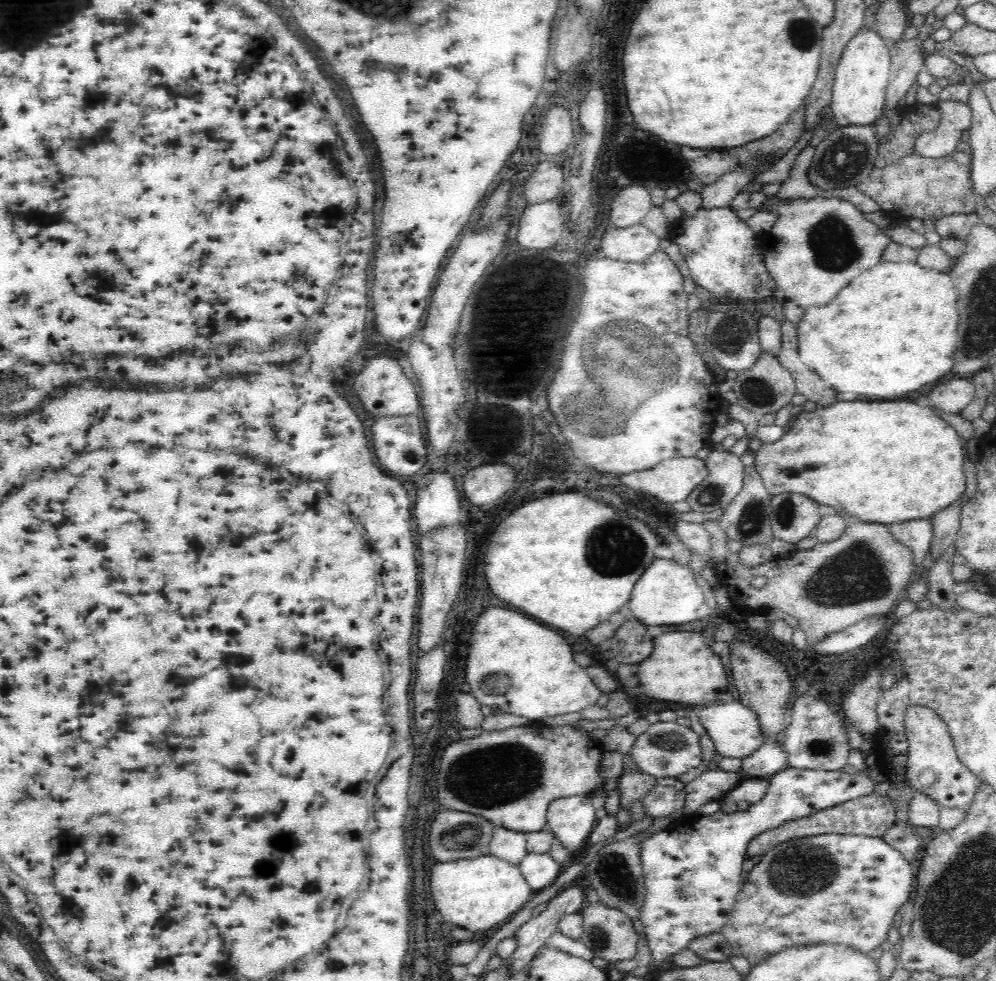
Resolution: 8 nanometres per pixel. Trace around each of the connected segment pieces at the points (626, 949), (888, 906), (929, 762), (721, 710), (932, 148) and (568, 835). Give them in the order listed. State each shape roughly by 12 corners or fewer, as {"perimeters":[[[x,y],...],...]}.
{"perimeters":[[[586,901],[580,940],[595,957],[634,957],[638,933],[622,908]],[[883,837],[764,854],[721,933],[752,965],[794,947],[860,955],[916,882]],[[930,704],[904,706],[911,785],[962,810],[977,776]],[[739,703],[697,710],[723,757],[769,740],[759,713]],[[941,100],[936,130],[915,142],[928,158],[956,150],[972,124],[966,102]],[[590,795],[560,797],[546,830],[570,855],[596,823]]]}

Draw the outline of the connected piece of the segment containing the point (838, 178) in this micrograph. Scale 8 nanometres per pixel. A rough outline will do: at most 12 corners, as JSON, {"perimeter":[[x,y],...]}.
{"perimeter":[[872,127],[835,130],[809,169],[823,190],[867,180],[877,156]]}

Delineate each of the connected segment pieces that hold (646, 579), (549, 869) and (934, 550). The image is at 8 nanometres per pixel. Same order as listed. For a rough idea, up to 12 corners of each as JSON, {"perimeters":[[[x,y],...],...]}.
{"perimeters":[[[656,559],[630,608],[650,626],[705,622],[692,570]],[[529,853],[519,867],[539,892],[563,872],[548,853]],[[961,502],[936,512],[929,553],[935,561],[957,537]]]}

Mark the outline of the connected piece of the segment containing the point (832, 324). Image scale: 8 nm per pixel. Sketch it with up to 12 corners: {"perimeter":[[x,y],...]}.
{"perimeter":[[882,261],[805,311],[800,358],[900,399],[956,368],[959,284]]}

